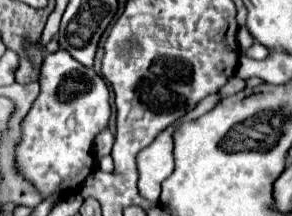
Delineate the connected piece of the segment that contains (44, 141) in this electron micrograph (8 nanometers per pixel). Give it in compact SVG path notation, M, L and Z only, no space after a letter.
M63 48L43 58L39 84L39 100L35 100L27 120L21 124L23 142L17 148L17 162L21 174L47 198L49 194L75 190L91 172L93 138L107 126L111 108L105 82L93 68L85 68Z

